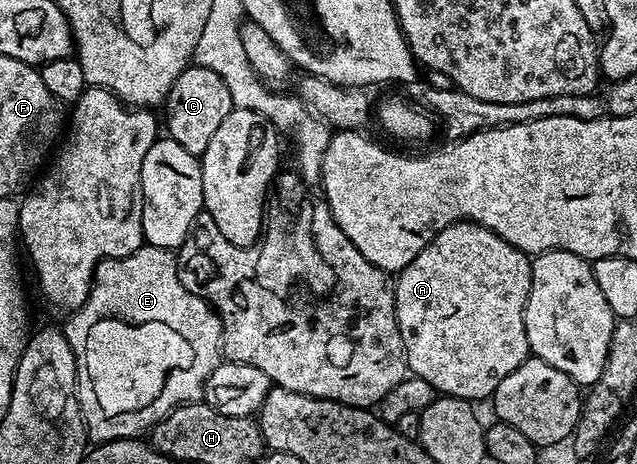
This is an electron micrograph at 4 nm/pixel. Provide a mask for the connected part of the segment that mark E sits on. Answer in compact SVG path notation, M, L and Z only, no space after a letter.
M146 244L136 249L130 256L121 256L119 260L100 261L94 272L94 287L90 290L90 297L84 302L84 306L73 313L69 319L70 321L64 324L64 331L78 363L78 405L82 411L82 421L86 423L89 439L94 442L124 440L149 433L150 429L155 424L159 424L172 409L179 408L181 404L201 401L206 379L220 363L222 356L222 321L219 320L218 313L205 300L192 294L180 282L178 261L175 253L169 248L157 248Z

